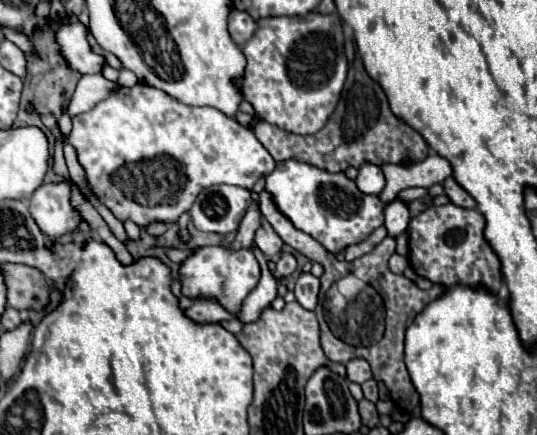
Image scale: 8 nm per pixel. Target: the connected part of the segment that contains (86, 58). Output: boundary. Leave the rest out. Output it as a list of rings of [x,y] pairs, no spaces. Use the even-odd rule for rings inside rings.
[[[75,21],[71,25],[61,25],[57,31],[57,41],[61,53],[69,67],[79,73],[99,73],[103,67],[103,57],[95,55],[87,43],[87,29]]]

